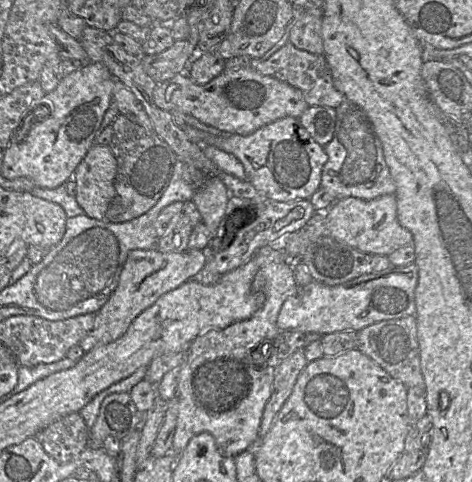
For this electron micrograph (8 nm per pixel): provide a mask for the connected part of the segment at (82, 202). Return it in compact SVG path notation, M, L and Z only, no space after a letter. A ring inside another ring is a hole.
M94 144L74 171L74 181L77 184L75 198L86 215L97 220L106 220L106 212L115 196L116 174L117 160L109 145Z

